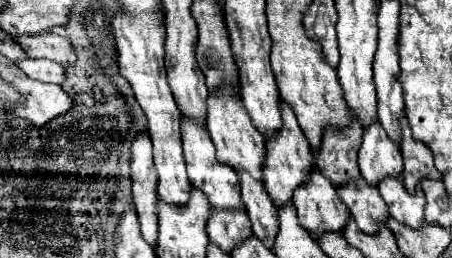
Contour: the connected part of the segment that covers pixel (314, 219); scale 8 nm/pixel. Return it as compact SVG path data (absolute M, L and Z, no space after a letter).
M313 165L305 185L295 189L293 203L301 227L315 237L323 231L341 231L351 217L347 205L337 197L337 189L321 171L317 171L317 165Z

